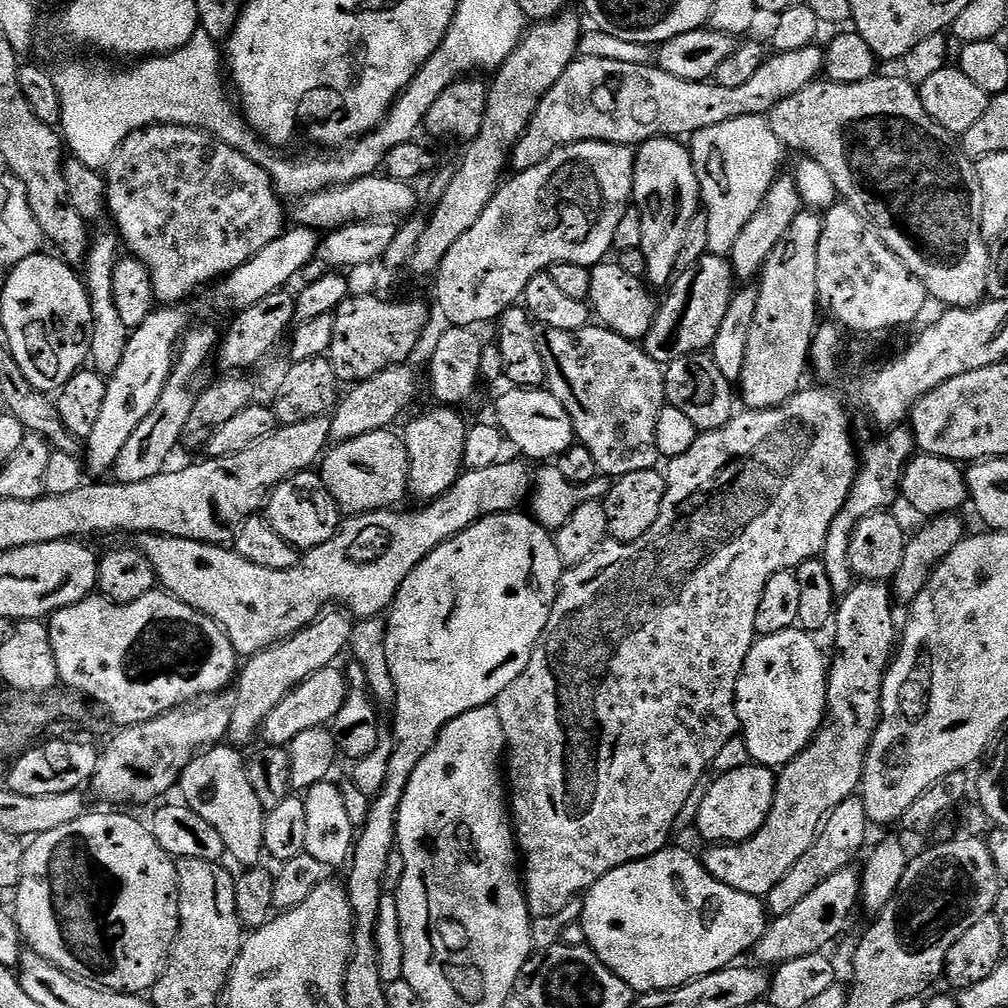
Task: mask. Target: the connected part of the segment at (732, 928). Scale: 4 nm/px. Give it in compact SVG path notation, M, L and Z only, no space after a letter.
M666 846L662 851L653 854L653 856L647 856L641 860L635 860L634 862L623 864L614 870L610 870L598 883L593 884L583 897L584 915L582 923L587 947L593 948L598 954L598 958L602 958L602 962L606 966L610 966L610 970L614 970L614 974L618 974L618 978L622 978L622 982L626 982L632 987L633 993L636 994L657 992L658 990L673 988L674 986L682 986L686 982L697 980L700 976L705 976L711 972L717 972L723 968L735 965L739 961L736 959L743 952L751 953L755 949L756 943L760 941L762 934L768 929L770 923L770 913L765 901L761 897L752 896L748 892L743 892L742 890L731 888L722 882L718 882L718 878L714 878L709 874L697 857L695 860L690 853L683 852L680 848L672 847Z

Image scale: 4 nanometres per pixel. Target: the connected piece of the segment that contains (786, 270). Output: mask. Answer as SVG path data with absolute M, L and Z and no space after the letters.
M801 210L758 273L758 304L754 306L754 322L750 322L750 335L746 338L746 362L742 362L742 374L738 381L738 396L744 399L745 409L777 408L795 392L801 391L804 367L809 367L812 339L818 327L818 242L821 234L821 217L815 211Z

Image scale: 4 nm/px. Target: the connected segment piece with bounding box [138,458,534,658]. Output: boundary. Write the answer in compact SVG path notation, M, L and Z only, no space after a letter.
M508 458L494 466L486 466L486 470L461 471L445 493L427 501L420 506L424 508L416 508L413 512L385 510L349 515L341 523L340 531L333 540L322 542L322 546L317 548L307 549L300 557L300 564L290 570L266 570L266 566L254 566L254 562L246 562L246 558L242 558L231 547L208 544L204 540L144 534L139 537L138 547L146 558L150 558L150 566L154 566L159 587L186 606L209 616L228 635L237 657L247 658L271 644L277 644L279 640L285 640L295 632L301 632L329 606L339 605L336 604L339 600L353 617L379 617L391 605L410 570L421 564L439 544L482 518L496 516L500 512L514 512L521 507L520 502L523 498L525 501L533 487L534 476L530 468L528 472L527 463L516 460Z

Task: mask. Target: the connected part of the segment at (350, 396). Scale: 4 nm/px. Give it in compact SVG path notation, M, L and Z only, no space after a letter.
M411 363L391 364L386 370L370 378L359 381L347 389L348 393L339 397L331 413L329 437L333 441L358 438L362 434L382 432L393 427L392 423L403 414L416 394L416 372Z

